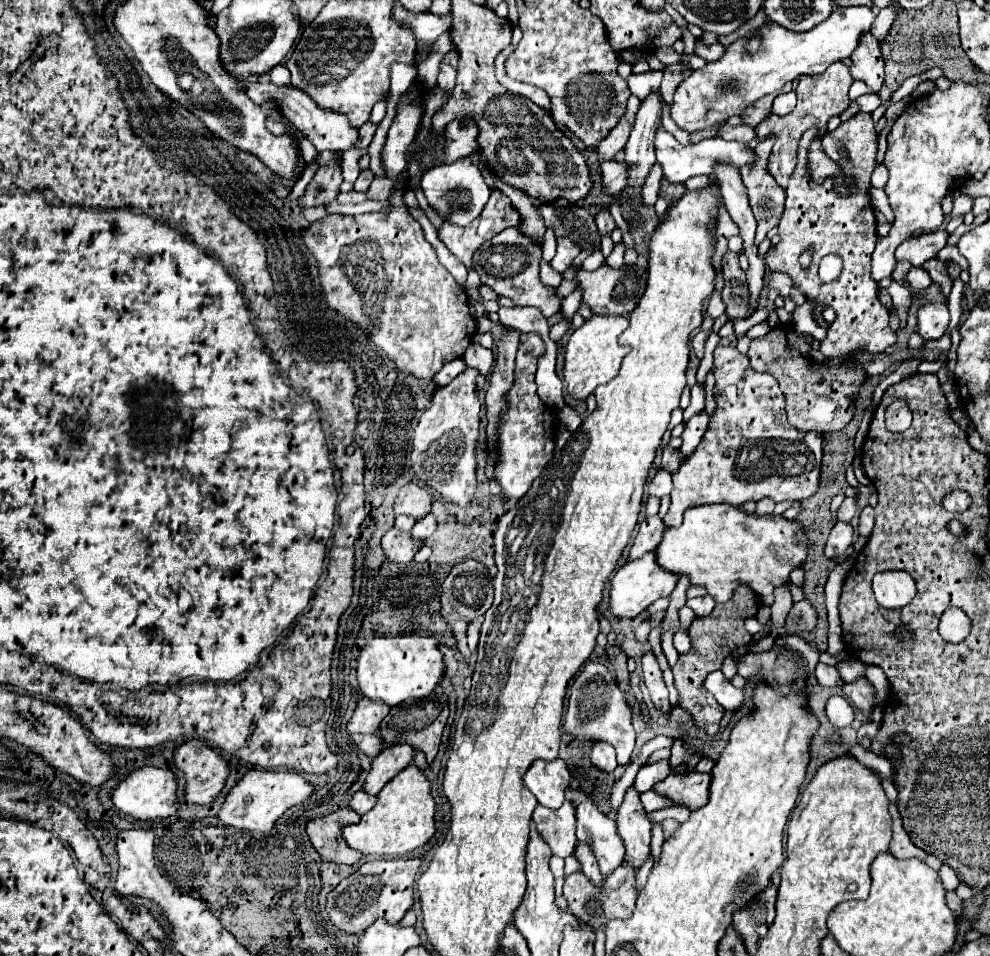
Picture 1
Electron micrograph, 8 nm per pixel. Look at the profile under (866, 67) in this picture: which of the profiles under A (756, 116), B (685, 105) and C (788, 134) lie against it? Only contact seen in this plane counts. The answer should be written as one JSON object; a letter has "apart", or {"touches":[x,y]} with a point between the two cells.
{"A":"apart","B":{"touches":[859,42]},"C":{"touches":[850,73]}}

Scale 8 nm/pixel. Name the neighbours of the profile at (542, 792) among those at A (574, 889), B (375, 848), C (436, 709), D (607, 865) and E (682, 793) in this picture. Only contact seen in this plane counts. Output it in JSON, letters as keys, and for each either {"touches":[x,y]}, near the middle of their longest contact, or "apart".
{"A":"apart","B":"apart","C":"apart","D":{"touches":[565,792]},"E":"apart"}

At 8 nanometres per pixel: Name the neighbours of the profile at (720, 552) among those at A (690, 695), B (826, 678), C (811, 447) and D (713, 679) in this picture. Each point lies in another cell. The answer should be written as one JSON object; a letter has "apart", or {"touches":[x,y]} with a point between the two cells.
{"A":{"touches":[745,586]},"B":"apart","C":{"touches":[702,505]},"D":"apart"}

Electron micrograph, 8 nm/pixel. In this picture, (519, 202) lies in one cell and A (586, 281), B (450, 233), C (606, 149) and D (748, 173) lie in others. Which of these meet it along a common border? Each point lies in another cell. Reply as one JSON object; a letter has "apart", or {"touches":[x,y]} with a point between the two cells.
{"A":"apart","B":{"touches":[510,203]},"C":"apart","D":"apart"}

